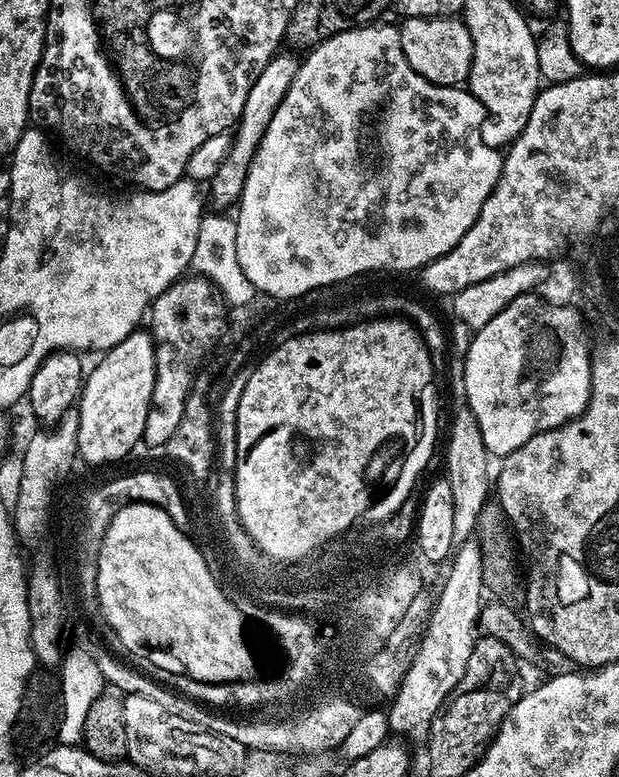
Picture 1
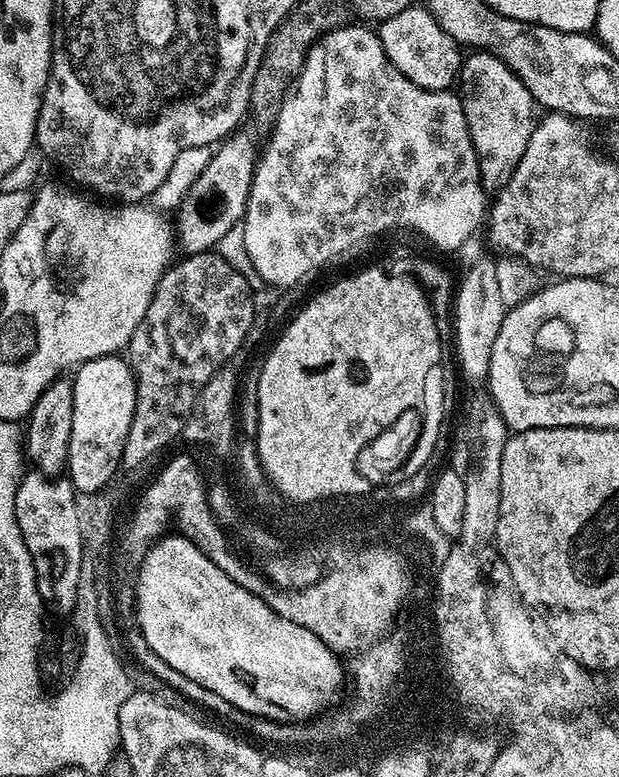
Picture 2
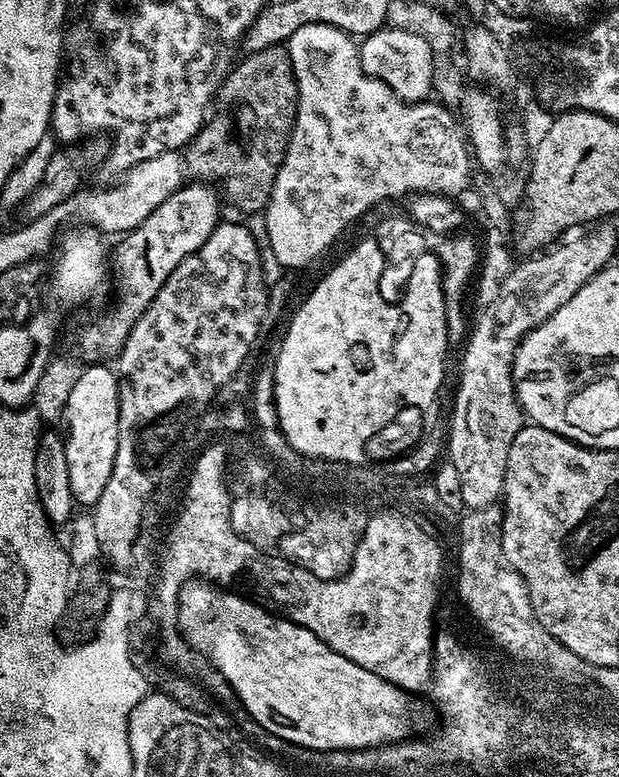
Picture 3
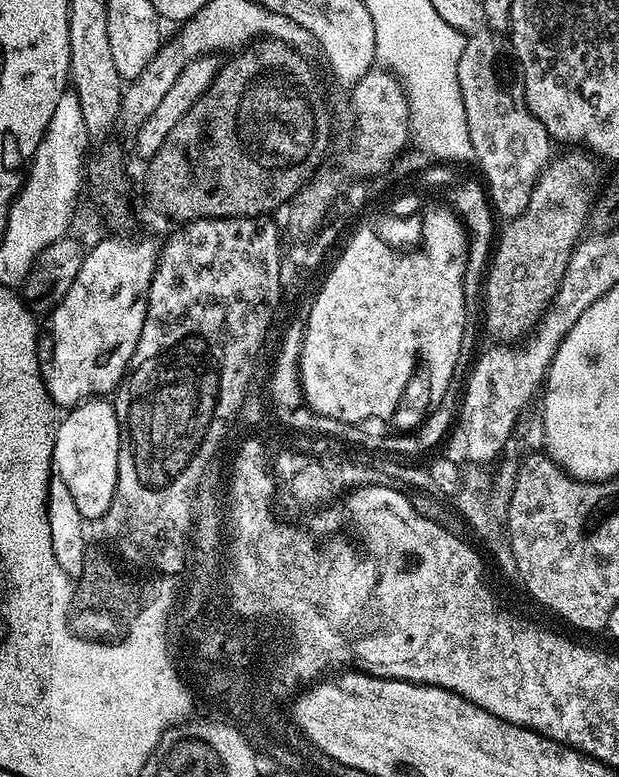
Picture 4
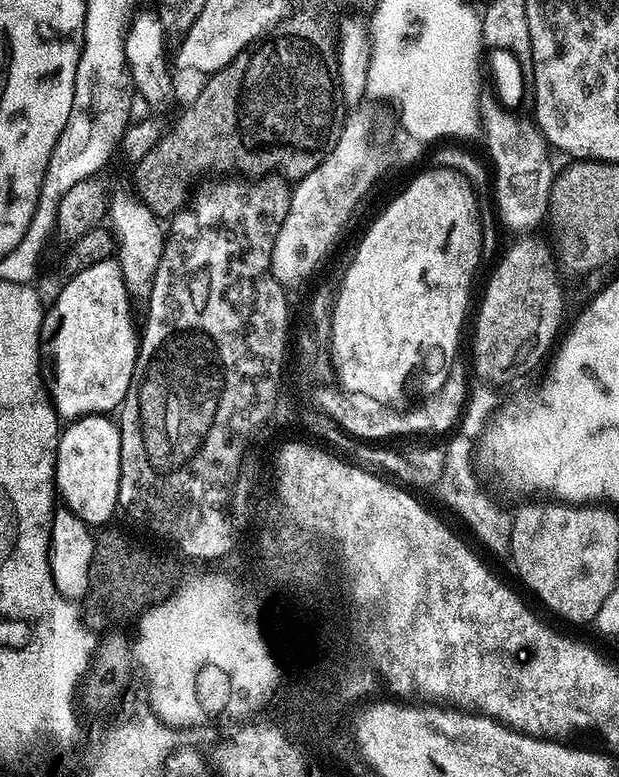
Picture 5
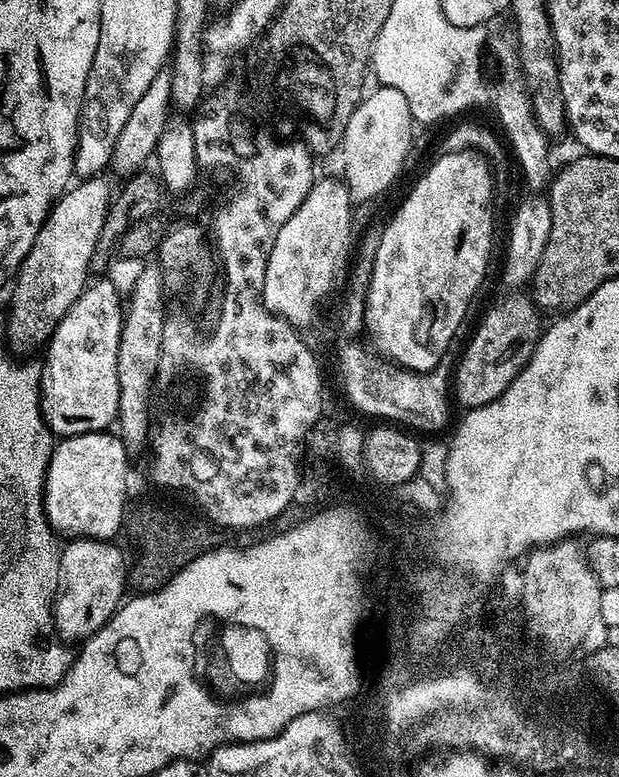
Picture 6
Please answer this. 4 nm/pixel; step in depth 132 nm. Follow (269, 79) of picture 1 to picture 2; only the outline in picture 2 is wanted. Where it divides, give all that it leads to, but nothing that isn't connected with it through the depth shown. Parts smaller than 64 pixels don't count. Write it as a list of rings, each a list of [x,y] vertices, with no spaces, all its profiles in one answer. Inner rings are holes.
[[[237,130],[213,151],[210,166],[198,174],[198,182],[190,186],[186,198],[174,212],[174,231],[179,251],[184,254],[211,252],[222,237],[244,219],[252,175],[256,173],[258,148],[256,140],[245,130]]]

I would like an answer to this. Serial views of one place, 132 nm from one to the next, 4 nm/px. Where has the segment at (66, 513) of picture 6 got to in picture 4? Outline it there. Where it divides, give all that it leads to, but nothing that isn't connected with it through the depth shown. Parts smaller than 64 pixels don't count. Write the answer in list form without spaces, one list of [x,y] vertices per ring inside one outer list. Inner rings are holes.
[[[93,398],[85,400],[83,404],[77,404],[67,413],[68,416],[56,425],[56,441],[54,442],[54,454],[52,466],[55,475],[66,482],[70,495],[78,506],[78,514],[84,516],[85,521],[103,521],[106,510],[110,510],[110,502],[116,493],[118,486],[118,446],[120,445],[120,427],[113,401],[108,398]]]

